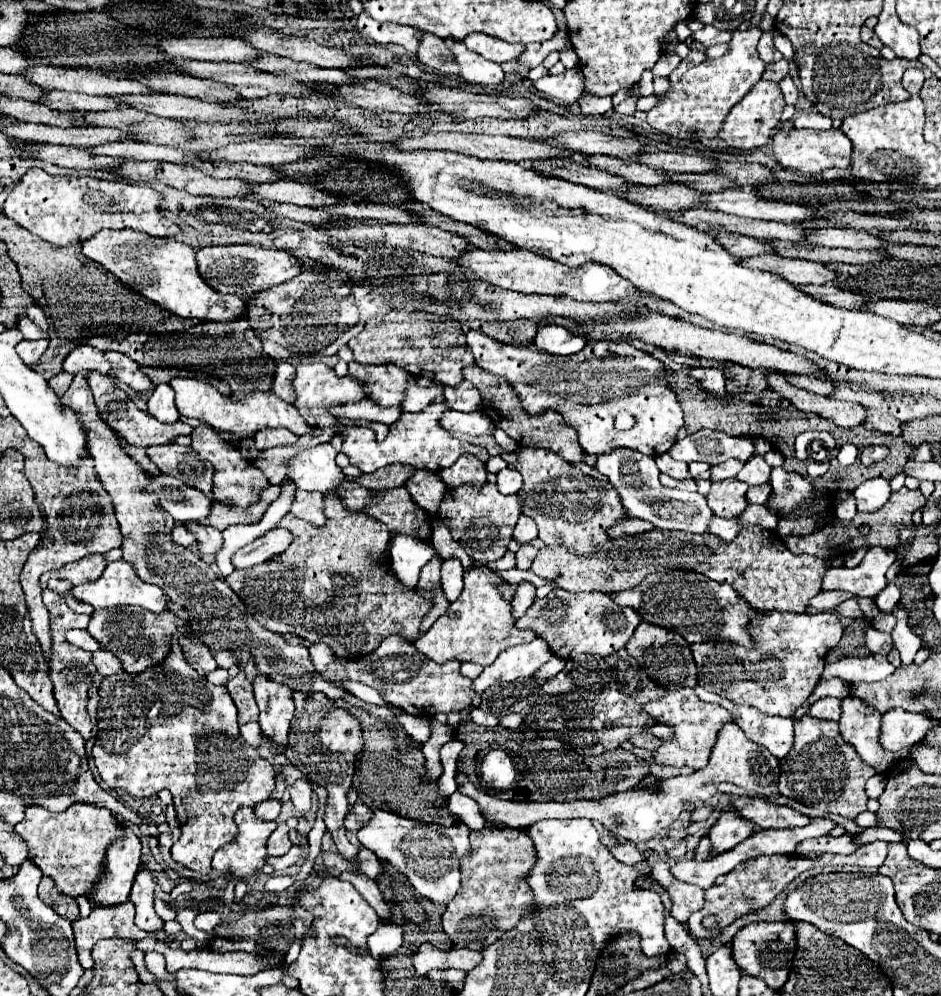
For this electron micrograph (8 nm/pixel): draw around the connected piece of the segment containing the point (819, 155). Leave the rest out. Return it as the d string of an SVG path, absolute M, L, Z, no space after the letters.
M779 129L773 137L773 153L785 169L795 169L803 175L817 175L825 169L847 169L851 161L851 141L839 129L815 131L815 129Z

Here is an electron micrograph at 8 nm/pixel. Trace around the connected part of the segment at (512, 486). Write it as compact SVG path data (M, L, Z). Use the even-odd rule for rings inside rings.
M503 469L497 473L497 489L503 495L515 495L521 489L521 473L517 469Z

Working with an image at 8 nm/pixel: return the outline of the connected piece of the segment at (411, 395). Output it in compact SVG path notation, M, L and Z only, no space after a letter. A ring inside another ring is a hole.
M415 381L407 387L405 399L403 399L403 409L405 411L423 411L437 395L443 393L443 387L433 383L429 387L421 387Z

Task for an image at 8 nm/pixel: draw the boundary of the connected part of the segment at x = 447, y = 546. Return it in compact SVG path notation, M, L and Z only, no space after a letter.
M436 519L432 527L431 543L442 559L455 557L462 563L464 570L474 567L474 560L467 555L463 546L453 540L448 527Z

